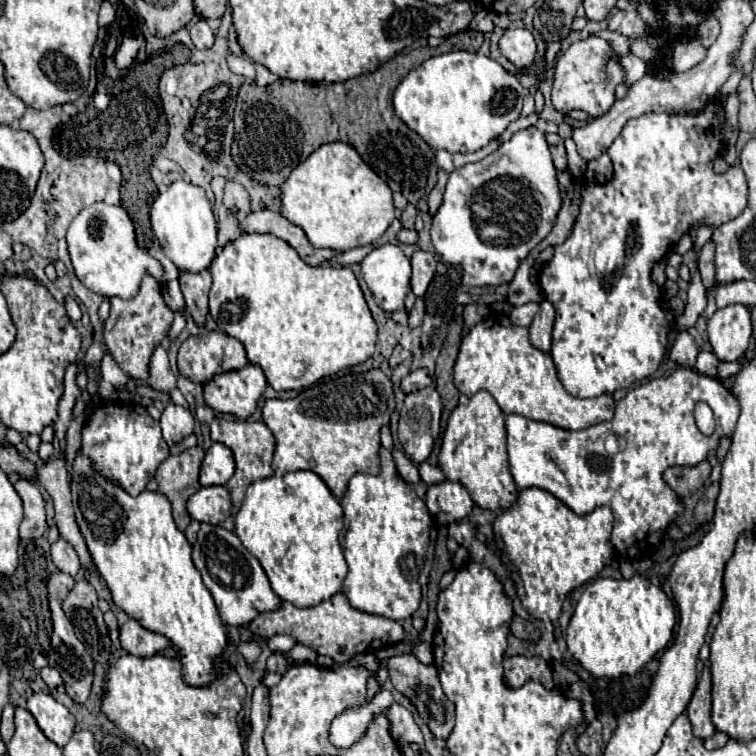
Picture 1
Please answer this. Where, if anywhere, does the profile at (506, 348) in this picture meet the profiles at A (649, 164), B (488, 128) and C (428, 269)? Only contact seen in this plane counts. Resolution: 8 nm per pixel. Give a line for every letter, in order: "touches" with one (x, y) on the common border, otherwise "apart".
A: touches (565, 388)
B: apart
C: apart

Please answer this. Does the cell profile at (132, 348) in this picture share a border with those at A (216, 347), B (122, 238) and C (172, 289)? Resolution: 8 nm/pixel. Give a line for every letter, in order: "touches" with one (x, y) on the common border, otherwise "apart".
A: apart
B: touches (138, 290)
C: touches (164, 300)

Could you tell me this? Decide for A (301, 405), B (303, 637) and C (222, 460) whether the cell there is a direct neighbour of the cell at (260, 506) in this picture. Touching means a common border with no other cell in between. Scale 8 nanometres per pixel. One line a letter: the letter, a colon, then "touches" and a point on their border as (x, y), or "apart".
A: touches (313, 472)
B: touches (309, 606)
C: apart

